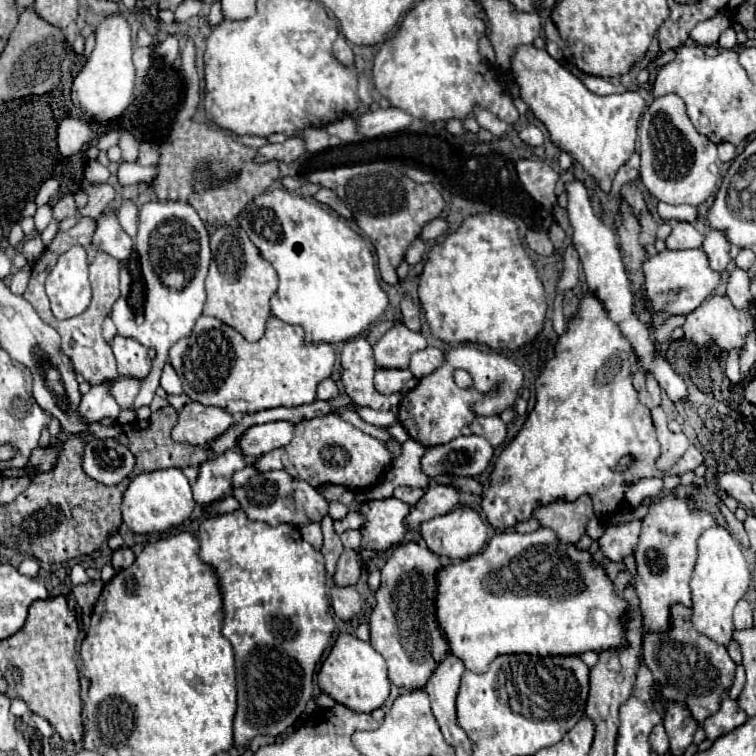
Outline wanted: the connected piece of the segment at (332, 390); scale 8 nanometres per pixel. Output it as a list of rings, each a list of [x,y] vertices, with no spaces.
[[[326,378],[326,380],[322,380],[318,384],[318,398],[320,400],[332,400],[336,396],[338,396],[338,388],[336,388],[336,384],[334,384],[332,378]]]

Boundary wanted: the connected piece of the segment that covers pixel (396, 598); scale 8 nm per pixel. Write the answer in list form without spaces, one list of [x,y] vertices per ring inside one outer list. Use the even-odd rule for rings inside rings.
[[[412,540],[398,544],[380,570],[382,582],[376,590],[376,606],[370,614],[370,644],[384,656],[390,682],[406,690],[424,688],[426,680],[448,652],[448,640],[436,620],[440,568],[440,558]]]

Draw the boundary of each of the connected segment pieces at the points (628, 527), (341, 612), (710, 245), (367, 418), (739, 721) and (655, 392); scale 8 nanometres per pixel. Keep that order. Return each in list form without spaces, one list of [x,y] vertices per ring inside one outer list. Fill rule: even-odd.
[[[642,520],[608,524],[606,532],[600,538],[600,548],[604,556],[616,562],[616,560],[624,560],[628,554],[634,554],[634,548],[638,546],[640,528],[642,528]]]
[[[332,586],[330,596],[332,596],[334,614],[340,620],[350,620],[354,614],[360,612],[360,594],[356,592],[356,588],[352,588],[352,586],[348,586],[348,588]]]
[[[710,230],[706,234],[706,240],[702,244],[702,250],[708,254],[710,268],[724,272],[726,266],[730,264],[730,242],[726,240],[726,234],[720,230]]]
[[[350,402],[348,408],[354,410],[364,422],[374,424],[374,426],[392,426],[392,424],[398,422],[394,412],[380,412],[380,410],[372,410],[372,408],[362,408],[362,406],[354,404],[354,402]]]
[[[726,698],[720,706],[720,710],[712,716],[708,716],[704,722],[702,722],[702,730],[706,734],[708,740],[716,740],[728,732],[732,732],[734,728],[742,726],[746,722],[746,712],[738,706],[738,702]]]
[[[646,371],[646,386],[639,391],[639,399],[649,409],[659,406],[661,402],[661,388],[652,374]]]

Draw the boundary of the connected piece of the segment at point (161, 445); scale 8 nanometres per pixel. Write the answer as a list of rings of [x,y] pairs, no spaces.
[[[166,406],[166,408],[160,408],[156,410],[156,420],[150,424],[148,430],[136,430],[134,424],[112,424],[112,426],[102,426],[100,422],[94,422],[90,424],[90,432],[94,432],[94,436],[106,440],[106,438],[116,438],[120,444],[128,446],[128,450],[134,454],[136,458],[136,468],[134,468],[134,474],[140,474],[140,472],[154,472],[154,470],[164,470],[164,468],[188,468],[188,466],[200,466],[202,462],[206,462],[212,452],[204,446],[192,446],[192,444],[180,444],[180,442],[174,442],[170,438],[170,430],[174,428],[176,424],[176,410],[172,406]]]

